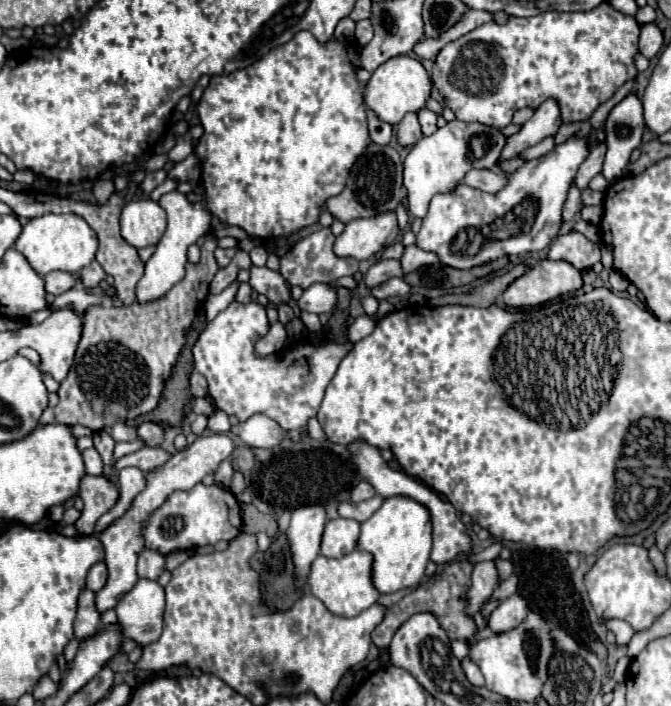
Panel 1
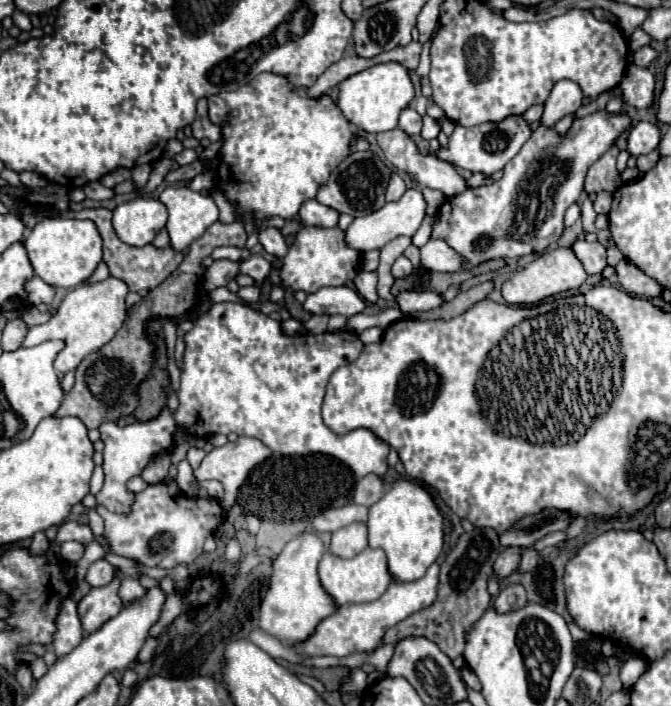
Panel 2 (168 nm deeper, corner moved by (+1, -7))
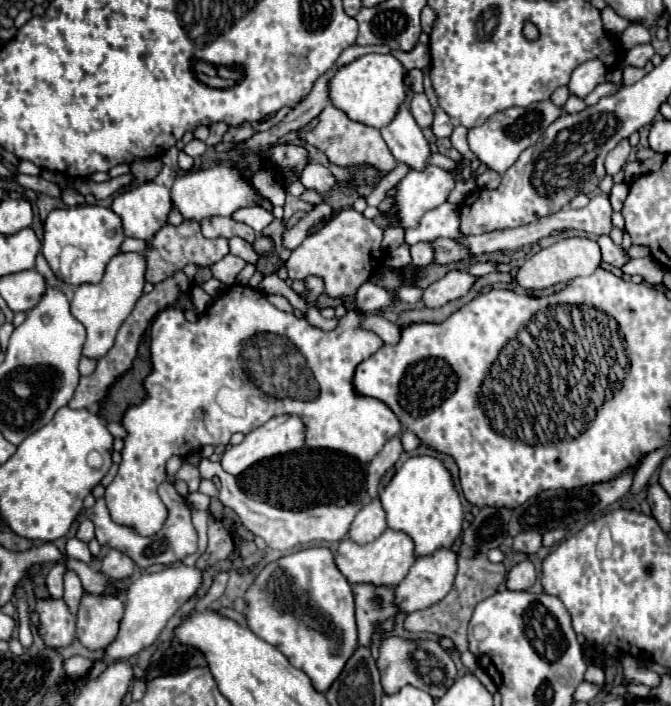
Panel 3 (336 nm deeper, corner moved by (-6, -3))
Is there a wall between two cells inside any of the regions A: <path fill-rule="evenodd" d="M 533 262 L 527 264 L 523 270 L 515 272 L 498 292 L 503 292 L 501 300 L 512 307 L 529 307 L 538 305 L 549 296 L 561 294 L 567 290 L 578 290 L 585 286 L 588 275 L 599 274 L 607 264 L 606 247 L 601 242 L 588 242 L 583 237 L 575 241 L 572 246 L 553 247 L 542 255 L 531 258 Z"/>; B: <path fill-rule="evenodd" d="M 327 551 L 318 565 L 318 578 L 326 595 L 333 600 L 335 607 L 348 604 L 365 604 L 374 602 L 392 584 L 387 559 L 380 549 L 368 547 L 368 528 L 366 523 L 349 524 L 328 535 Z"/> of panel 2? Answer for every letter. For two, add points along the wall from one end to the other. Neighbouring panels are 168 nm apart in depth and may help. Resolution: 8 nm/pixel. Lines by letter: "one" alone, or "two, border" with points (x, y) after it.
A: two, border (570, 247), (581, 267), (588, 274)
B: two, border (368, 547), (348, 558), (339, 557), (327, 550)

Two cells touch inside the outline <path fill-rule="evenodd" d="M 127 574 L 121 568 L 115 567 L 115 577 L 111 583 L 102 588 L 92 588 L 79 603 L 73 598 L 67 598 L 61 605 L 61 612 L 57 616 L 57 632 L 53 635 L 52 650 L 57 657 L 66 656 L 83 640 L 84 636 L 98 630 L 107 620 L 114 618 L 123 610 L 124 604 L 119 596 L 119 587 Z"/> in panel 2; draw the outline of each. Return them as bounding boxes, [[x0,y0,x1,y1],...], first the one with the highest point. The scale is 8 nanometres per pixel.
[[78,567,127,635],[52,598,85,657]]

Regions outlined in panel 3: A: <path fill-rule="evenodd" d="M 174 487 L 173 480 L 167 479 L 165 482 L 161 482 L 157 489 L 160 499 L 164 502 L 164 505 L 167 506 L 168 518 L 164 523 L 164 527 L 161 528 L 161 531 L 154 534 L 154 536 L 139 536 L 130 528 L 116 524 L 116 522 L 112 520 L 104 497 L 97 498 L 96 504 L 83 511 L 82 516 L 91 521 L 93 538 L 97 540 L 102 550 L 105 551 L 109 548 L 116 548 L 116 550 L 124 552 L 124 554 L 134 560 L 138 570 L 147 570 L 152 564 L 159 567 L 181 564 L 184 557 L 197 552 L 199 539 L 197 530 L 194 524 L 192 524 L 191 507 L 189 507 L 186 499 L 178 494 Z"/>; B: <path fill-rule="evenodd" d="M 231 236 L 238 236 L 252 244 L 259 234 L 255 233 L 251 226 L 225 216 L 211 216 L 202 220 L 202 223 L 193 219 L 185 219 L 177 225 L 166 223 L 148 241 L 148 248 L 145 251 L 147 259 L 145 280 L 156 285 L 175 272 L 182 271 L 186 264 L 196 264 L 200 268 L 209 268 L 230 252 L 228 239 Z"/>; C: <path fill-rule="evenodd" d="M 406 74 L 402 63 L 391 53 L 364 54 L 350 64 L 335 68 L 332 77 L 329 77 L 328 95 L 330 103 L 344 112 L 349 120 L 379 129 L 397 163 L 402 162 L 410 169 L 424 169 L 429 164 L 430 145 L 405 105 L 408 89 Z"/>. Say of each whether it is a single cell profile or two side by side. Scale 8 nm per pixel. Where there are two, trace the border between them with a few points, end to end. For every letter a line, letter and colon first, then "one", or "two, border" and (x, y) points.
A: one
B: two, border (201, 223), (200, 231), (205, 236), (223, 236), (227, 239)
C: two, border (404, 105), (402, 104), (388, 123), (379, 129)

